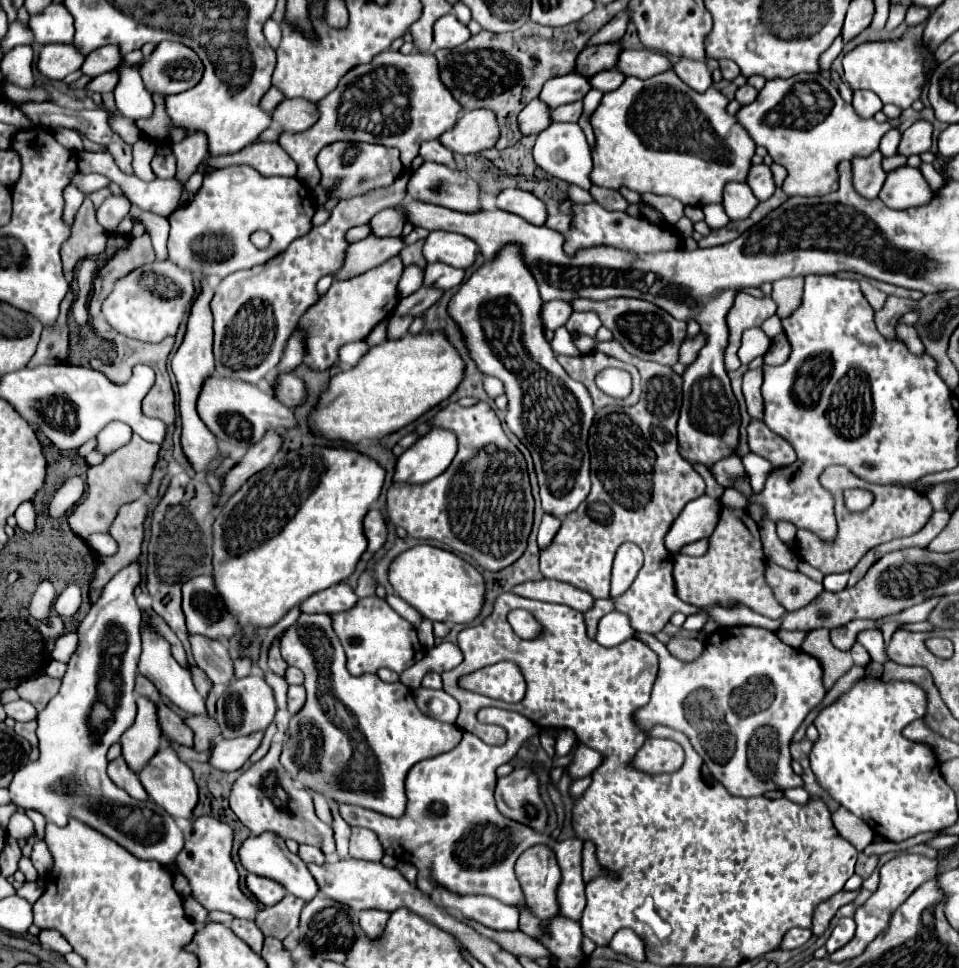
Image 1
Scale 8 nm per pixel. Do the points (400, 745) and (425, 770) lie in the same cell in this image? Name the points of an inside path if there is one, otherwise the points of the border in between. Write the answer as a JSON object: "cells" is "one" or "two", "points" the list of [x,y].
{"cells":"two","points":[[407,805],[408,798],[405,782],[410,769],[416,763],[424,761],[424,759],[451,751],[456,745]]}

